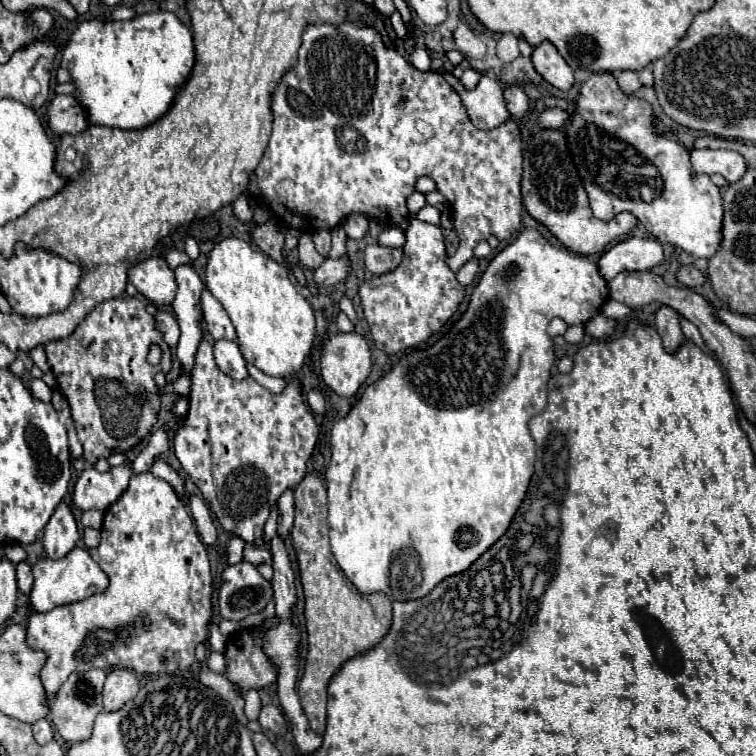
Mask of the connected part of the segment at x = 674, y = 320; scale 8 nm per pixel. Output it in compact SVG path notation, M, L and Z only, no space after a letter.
M664 305L656 311L656 329L664 341L664 347L666 351L674 351L682 341L684 341L684 335L682 335L682 329L680 329L680 315Z

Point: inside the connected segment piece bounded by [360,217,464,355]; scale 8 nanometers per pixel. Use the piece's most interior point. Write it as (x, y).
(403, 308)

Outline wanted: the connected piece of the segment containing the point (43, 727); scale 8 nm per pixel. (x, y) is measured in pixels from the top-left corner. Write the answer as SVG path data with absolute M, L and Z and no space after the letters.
M40 719L40 721L34 723L34 737L36 737L36 741L40 745L44 745L44 743L48 743L48 741L52 741L56 737L52 725L48 723L48 719Z

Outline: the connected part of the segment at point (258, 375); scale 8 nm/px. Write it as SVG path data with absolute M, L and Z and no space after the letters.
M248 363L246 367L248 367L248 373L250 373L250 377L252 377L256 383L260 383L262 387L266 387L268 391L272 391L272 393L282 393L282 391L284 391L284 387L286 387L286 381L284 381L282 377L270 377L270 375L262 373L260 369L256 369L252 363Z

